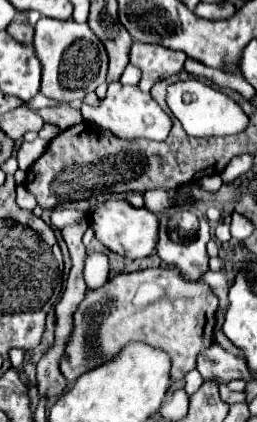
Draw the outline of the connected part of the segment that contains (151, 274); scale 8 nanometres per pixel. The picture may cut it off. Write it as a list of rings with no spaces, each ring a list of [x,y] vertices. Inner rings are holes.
[[[148,268],[118,274],[108,280],[104,288],[96,288],[96,292],[86,290],[80,308],[72,314],[74,326],[64,346],[60,370],[68,384],[74,384],[82,374],[118,356],[124,344],[144,342],[170,356],[172,382],[180,382],[186,372],[196,368],[198,354],[214,344],[216,308],[218,298],[206,282],[186,282],[174,268]],[[92,342],[98,344],[98,358]]]

